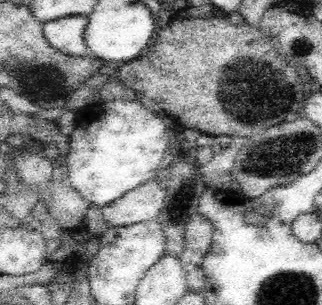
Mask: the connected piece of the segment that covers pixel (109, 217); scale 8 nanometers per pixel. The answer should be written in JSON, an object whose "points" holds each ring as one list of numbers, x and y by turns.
{"points":[[156,179,148,180,103,206,106,227,121,227,157,218,164,206,166,188]]}

